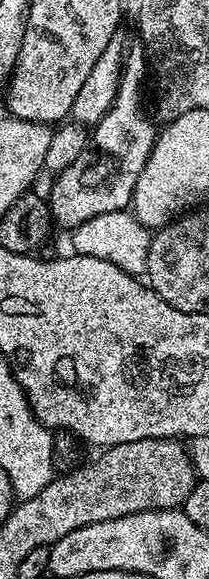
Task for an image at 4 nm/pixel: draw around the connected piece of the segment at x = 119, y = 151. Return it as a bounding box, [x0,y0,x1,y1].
[49,46,157,230]

